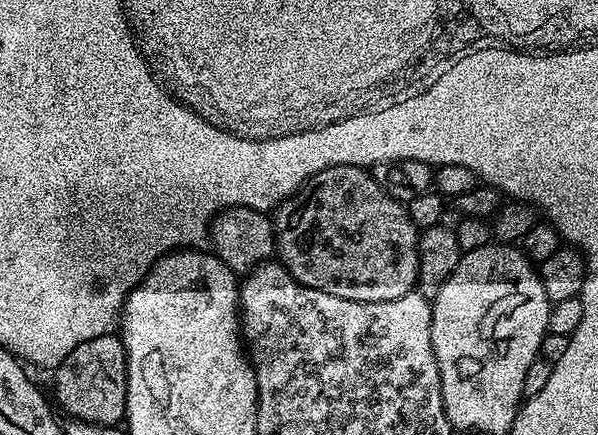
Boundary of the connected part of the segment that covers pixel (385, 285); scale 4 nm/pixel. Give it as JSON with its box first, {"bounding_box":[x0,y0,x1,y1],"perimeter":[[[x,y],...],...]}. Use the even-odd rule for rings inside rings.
{"bounding_box":[272,165,420,301],"perimeter":[[[336,165],[316,173],[308,182],[302,184],[289,199],[279,203],[272,215],[276,236],[276,255],[286,272],[297,281],[312,289],[320,289],[320,293],[332,293],[332,297],[344,297],[348,301],[396,301],[396,297],[404,297],[418,286],[418,236],[420,229],[412,221],[409,210],[397,203],[380,185],[376,185],[373,174],[367,168],[352,165]]]}

